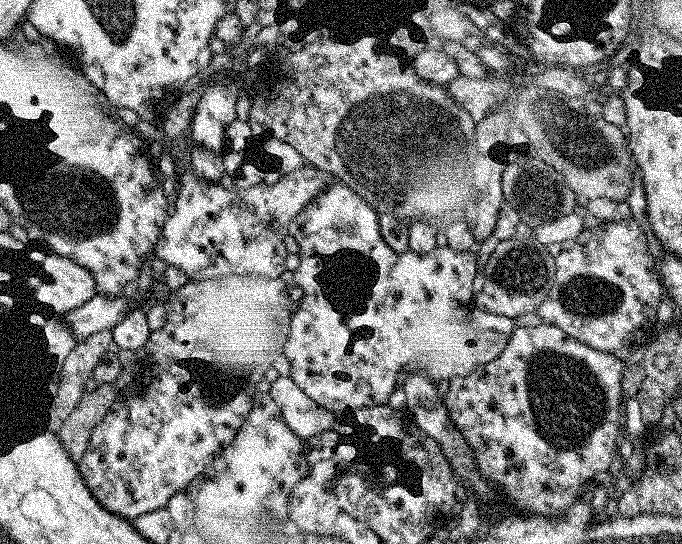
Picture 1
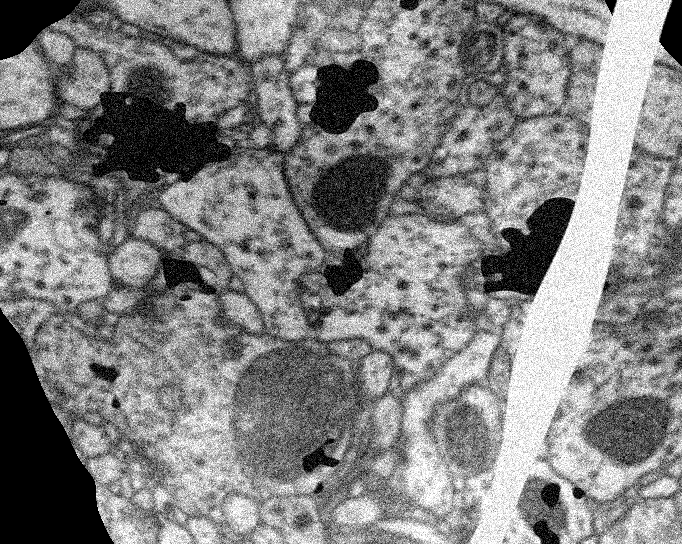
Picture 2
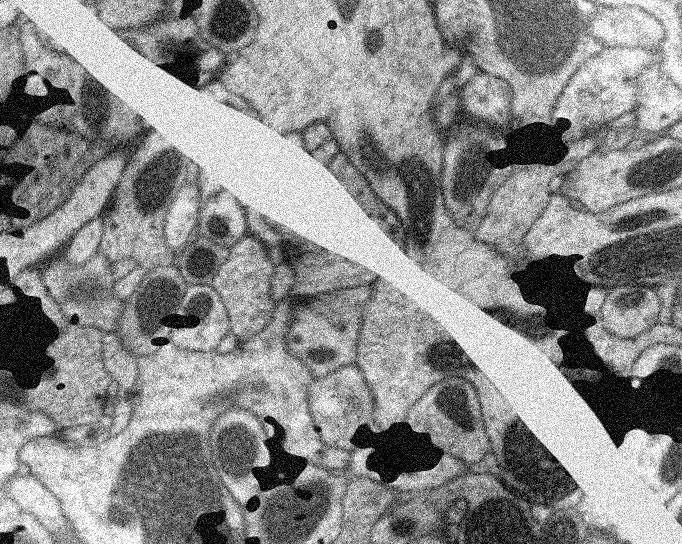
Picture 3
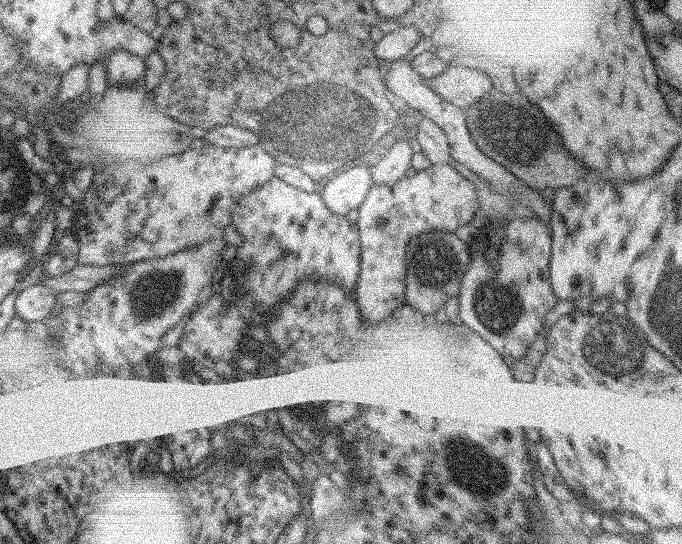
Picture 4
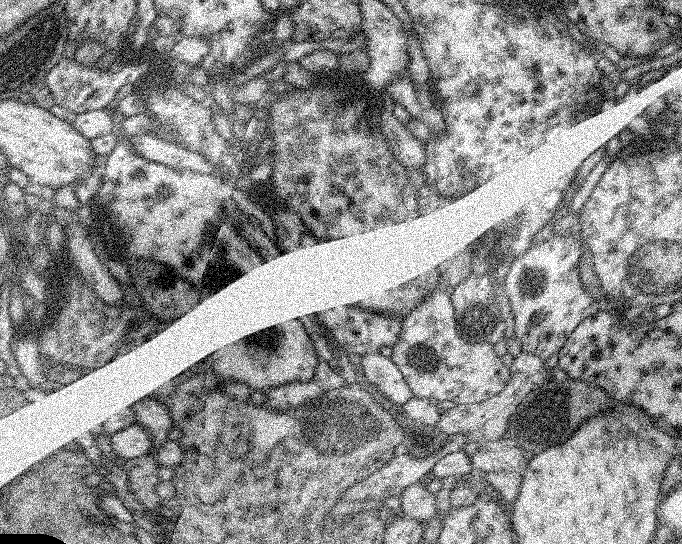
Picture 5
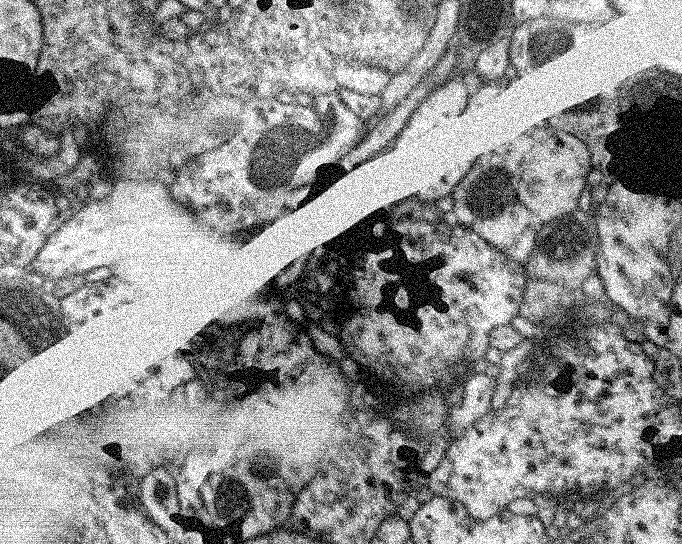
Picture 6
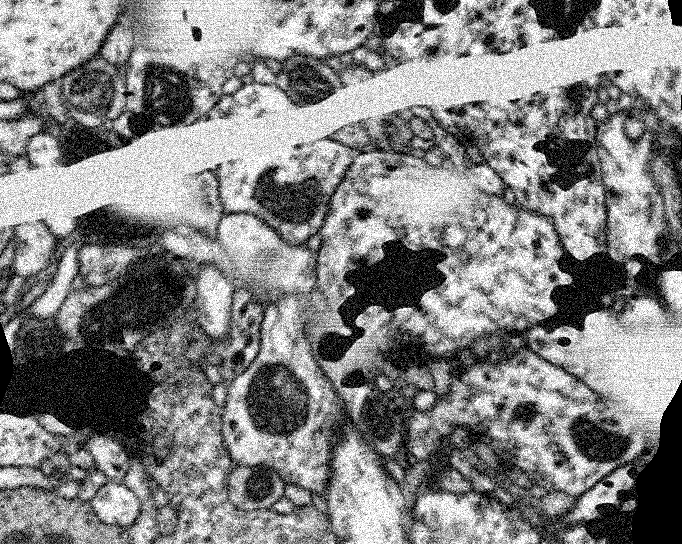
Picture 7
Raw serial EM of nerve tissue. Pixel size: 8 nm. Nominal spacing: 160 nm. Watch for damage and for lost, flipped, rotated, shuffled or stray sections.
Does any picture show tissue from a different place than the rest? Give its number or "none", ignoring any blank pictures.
3

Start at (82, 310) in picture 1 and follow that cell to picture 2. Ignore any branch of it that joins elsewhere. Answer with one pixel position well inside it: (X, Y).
(277, 108)

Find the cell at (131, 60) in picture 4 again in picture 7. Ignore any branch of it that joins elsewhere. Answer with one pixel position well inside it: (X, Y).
(116, 503)

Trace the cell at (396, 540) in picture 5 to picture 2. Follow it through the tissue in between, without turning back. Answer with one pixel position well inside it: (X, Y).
(206, 534)

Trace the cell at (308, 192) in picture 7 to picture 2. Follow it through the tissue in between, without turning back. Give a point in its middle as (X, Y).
(428, 480)

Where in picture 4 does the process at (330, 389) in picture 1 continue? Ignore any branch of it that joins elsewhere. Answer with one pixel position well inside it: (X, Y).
(285, 235)

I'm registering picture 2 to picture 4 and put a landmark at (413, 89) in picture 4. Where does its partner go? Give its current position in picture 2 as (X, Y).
(290, 519)

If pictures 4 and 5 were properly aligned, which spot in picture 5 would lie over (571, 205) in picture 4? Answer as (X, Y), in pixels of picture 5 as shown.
(582, 365)

